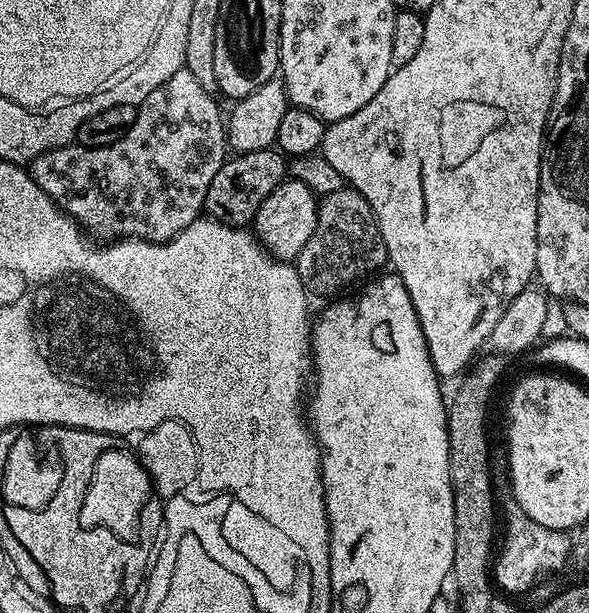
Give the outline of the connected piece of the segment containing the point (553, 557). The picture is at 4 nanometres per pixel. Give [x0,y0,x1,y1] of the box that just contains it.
[492,495,570,593]

